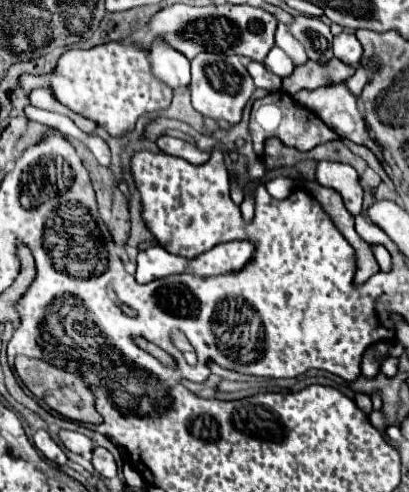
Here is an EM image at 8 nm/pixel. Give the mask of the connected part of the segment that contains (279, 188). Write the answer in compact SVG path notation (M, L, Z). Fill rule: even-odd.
M284 176L266 182L266 190L268 190L270 194L275 194L276 198L281 198L282 200L288 198L290 192L292 192L295 187L295 181Z

